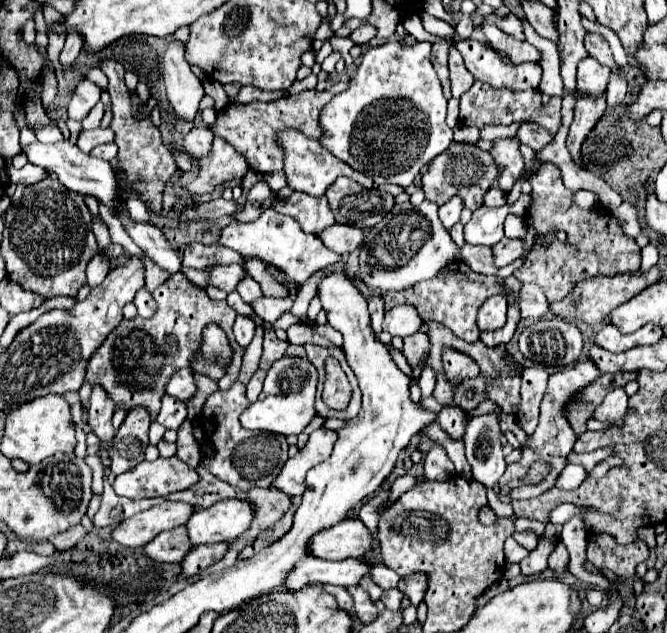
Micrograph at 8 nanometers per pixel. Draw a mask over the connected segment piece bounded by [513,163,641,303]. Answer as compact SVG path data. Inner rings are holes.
M545 163L531 179L533 205L527 211L527 225L535 227L537 235L545 235L553 229L563 229L567 241L555 241L551 247L533 247L521 269L513 275L521 283L537 283L545 297L561 301L569 295L573 283L591 277L613 277L621 273L635 273L641 267L641 249L635 239L625 237L619 223L601 207L579 209L571 203L571 191L561 181L561 171L553 163Z

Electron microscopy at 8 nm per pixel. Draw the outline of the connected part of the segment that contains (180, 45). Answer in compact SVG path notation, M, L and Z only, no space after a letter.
M173 37L167 39L163 55L163 79L167 87L167 97L177 115L193 121L203 99L203 85L199 77L193 75L185 59L185 43Z

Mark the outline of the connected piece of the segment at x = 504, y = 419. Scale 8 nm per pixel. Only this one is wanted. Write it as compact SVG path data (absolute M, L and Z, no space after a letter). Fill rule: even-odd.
M501 413L499 416L499 423L500 429L503 433L512 431L516 438L519 439L519 443L521 443L521 445L527 445L527 441L529 441L529 435L522 430L521 425L516 420L514 415Z

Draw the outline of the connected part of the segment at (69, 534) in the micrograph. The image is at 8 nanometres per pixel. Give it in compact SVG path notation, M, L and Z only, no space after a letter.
M77 525L77 527L71 527L67 529L65 533L59 533L55 537L51 537L51 543L57 547L57 549L73 549L83 537L87 535L87 529L83 525Z

